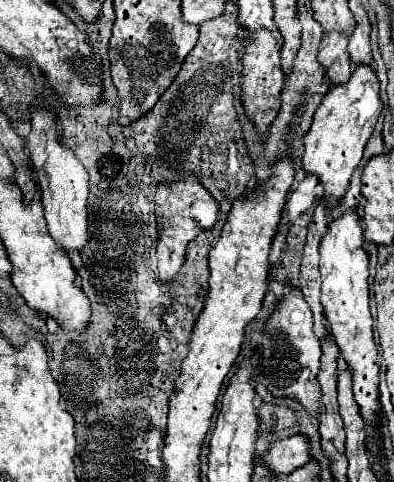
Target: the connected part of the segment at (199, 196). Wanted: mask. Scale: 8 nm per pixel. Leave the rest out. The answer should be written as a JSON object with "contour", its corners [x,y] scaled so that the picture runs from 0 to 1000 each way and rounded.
{"contour":[[[485,357],[464,373],[449,373],[444,382],[404,378],[398,398],[388,411],[393,423],[393,448],[398,448],[398,560],[409,589],[434,589],[444,568],[454,568],[459,552],[475,539],[475,515],[480,502],[490,502],[505,485],[515,485],[525,473],[536,473],[551,461],[556,448],[556,423],[505,382],[505,369]]]}

